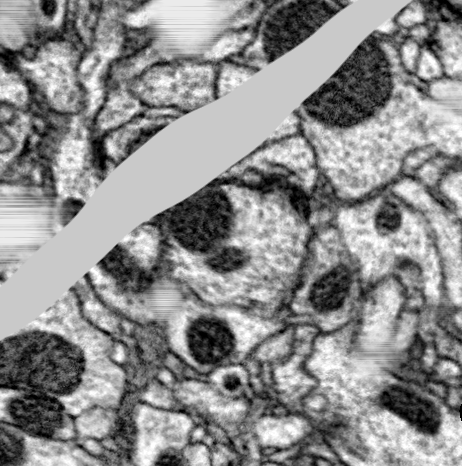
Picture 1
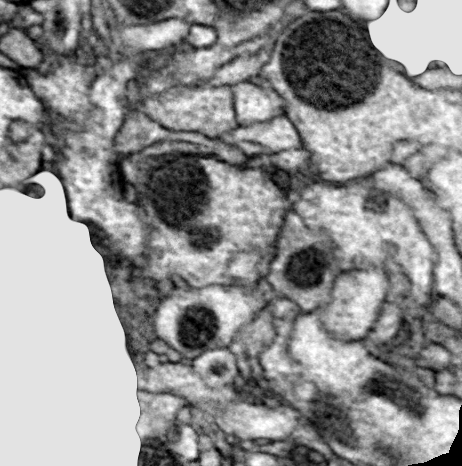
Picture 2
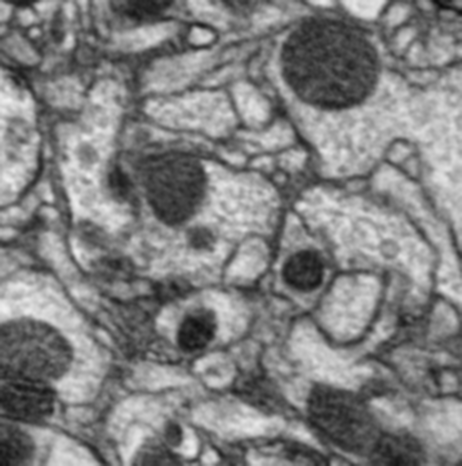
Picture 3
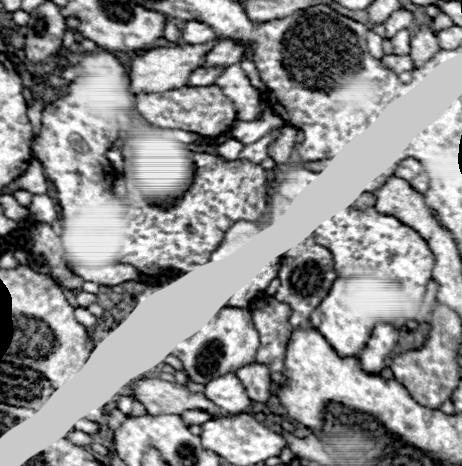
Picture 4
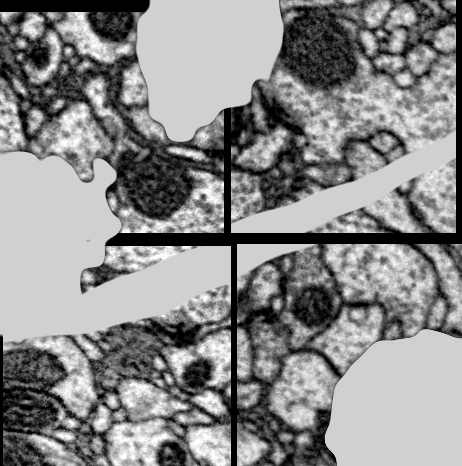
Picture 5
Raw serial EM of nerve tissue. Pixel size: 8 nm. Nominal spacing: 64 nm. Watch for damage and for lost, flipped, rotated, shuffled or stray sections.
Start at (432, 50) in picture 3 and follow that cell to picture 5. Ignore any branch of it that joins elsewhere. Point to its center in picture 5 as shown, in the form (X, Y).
(419, 58)

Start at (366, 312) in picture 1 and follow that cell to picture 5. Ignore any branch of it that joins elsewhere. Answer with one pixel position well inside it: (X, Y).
(356, 336)

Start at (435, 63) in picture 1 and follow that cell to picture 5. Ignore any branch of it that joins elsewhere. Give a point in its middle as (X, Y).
(397, 43)

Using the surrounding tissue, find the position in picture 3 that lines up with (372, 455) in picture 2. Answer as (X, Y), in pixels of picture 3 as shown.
(372, 455)

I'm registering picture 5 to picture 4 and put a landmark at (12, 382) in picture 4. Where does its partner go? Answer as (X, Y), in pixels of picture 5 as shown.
(24, 412)

